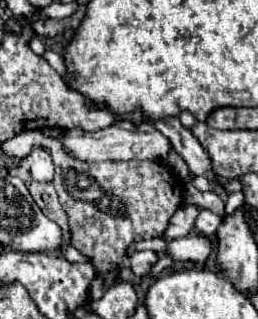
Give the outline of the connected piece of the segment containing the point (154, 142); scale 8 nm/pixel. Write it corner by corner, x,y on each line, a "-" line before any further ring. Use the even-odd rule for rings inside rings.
119,120
111,128
97,130
97,132
83,132
79,128
73,128
73,130
67,130
67,134
61,138
61,142
67,148
67,152
71,152
75,158
87,160
87,162
99,162
99,160
131,160
131,158
137,158
137,160
157,160
157,162
161,162
173,150
171,140
165,138
153,124
149,124
149,122
133,124
129,120

